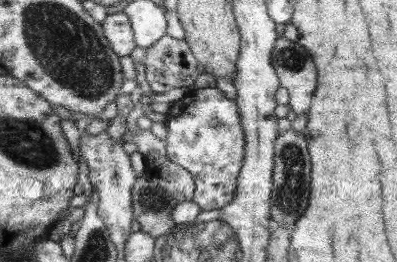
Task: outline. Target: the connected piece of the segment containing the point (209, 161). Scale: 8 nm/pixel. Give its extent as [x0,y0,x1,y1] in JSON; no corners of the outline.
[165,87,245,212]

